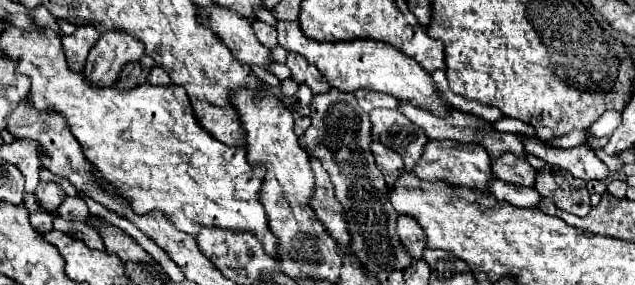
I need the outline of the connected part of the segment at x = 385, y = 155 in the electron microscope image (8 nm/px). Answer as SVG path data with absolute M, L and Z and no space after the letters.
M373 139L371 141L371 149L373 149L373 155L375 155L375 163L379 165L379 169L383 169L391 179L385 179L387 185L393 185L395 183L395 175L399 169L403 169L403 159L399 159L399 153L391 151L389 147L383 147L383 143L379 143L379 139Z

